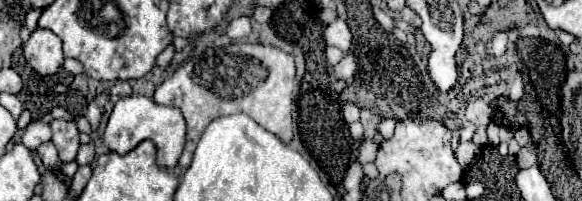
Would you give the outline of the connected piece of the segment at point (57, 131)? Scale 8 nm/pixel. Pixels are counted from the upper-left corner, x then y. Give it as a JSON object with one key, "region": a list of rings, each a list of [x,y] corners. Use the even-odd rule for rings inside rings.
{"region":[[[56,119],[50,127],[52,127],[52,143],[54,143],[56,149],[58,149],[60,161],[62,161],[62,163],[74,161],[76,151],[78,151],[78,145],[80,145],[76,123]]]}

